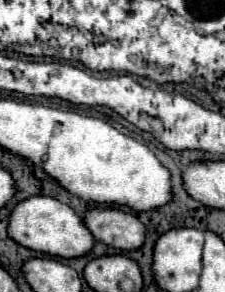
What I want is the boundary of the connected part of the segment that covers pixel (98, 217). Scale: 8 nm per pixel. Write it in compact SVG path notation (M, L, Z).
M93 208L83 214L83 224L95 236L95 240L113 246L117 250L137 250L145 242L143 224L121 210Z

